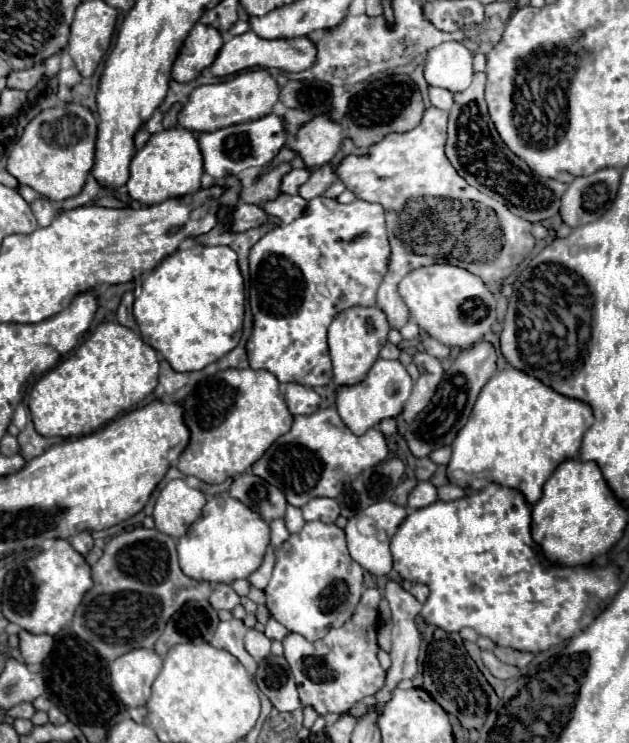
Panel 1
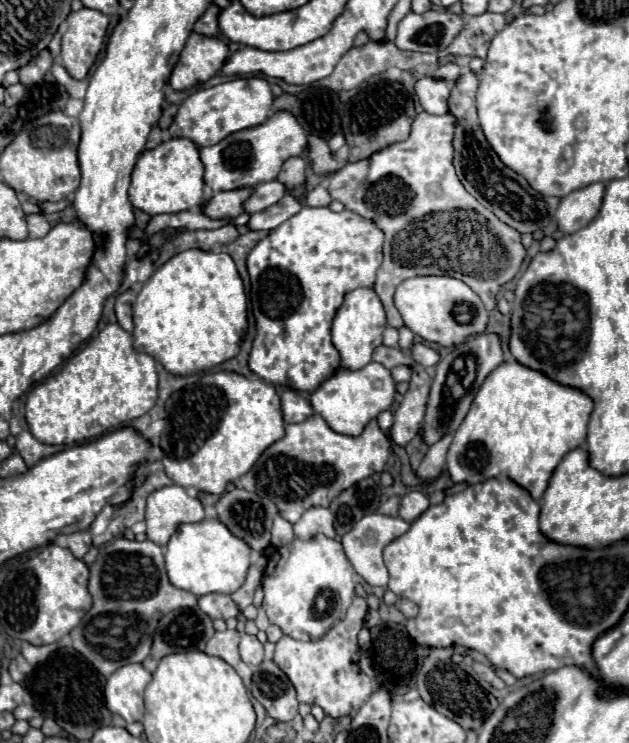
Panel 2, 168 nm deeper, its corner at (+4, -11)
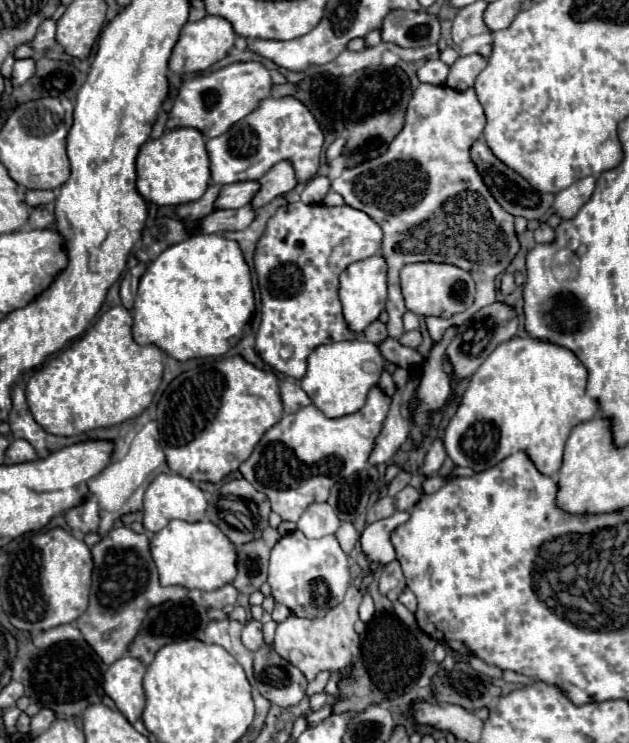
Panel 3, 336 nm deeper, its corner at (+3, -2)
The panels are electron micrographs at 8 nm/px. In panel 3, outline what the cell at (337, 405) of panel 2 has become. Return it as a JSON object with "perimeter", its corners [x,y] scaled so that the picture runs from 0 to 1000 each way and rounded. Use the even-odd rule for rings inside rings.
{"perimeter":[[[580,456],[510,464],[491,478],[491,491],[485,507],[479,510],[479,524],[520,561],[558,559],[580,545],[583,529],[603,518],[609,494],[612,483],[603,475],[603,467]]]}

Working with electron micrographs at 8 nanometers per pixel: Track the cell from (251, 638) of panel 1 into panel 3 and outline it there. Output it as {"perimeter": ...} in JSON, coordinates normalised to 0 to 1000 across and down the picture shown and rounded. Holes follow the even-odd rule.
{"perimeter":[[[399,833],[386,841],[386,855],[383,855],[383,863],[386,868],[396,873],[396,876],[409,876],[415,868],[418,868],[418,852],[415,852],[415,838]]]}

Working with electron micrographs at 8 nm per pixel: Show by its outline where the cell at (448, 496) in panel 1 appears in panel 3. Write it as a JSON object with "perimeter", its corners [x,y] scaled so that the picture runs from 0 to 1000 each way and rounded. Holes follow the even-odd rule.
{"perimeter":[[[701,639],[682,642],[682,645],[676,645],[676,650],[672,650],[672,664],[692,664],[692,661],[698,661],[711,647],[714,647],[714,642],[701,642]]]}

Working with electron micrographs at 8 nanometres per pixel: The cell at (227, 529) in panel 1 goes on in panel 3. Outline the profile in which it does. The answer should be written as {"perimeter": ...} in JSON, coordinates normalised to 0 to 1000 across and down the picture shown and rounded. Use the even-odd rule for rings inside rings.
{"perimeter":[[[278,699],[240,723],[243,755],[253,766],[256,787],[288,787],[297,793],[339,795],[377,777],[377,742],[364,723],[335,701],[297,704]]]}

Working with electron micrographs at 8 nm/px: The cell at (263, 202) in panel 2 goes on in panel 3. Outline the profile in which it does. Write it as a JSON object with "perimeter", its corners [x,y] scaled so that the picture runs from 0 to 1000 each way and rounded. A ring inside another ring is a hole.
{"perimeter":[[[383,244],[351,252],[351,262],[345,265],[345,281],[380,281],[399,273],[409,262],[415,246],[412,244]]]}

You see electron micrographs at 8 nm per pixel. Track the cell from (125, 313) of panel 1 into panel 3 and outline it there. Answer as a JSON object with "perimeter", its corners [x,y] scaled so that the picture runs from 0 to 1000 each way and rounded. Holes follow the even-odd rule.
{"perimeter":[[[218,357],[211,362],[205,362],[196,376],[192,376],[192,389],[189,389],[189,397],[192,397],[192,405],[196,405],[196,413],[199,416],[211,416],[211,402],[215,402],[215,394],[218,394],[218,381],[224,376],[224,370],[231,367],[231,357]]]}

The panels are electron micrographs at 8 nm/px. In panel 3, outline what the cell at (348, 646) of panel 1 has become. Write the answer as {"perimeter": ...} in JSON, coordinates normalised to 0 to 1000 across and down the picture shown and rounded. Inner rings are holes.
{"perimeter":[[[558,787],[558,790],[552,793],[548,806],[545,806],[536,817],[529,817],[529,822],[523,822],[514,833],[479,833],[479,830],[459,828],[450,838],[440,841],[434,873],[437,873],[453,890],[459,890],[463,895],[469,895],[469,898],[485,908],[488,917],[498,917],[510,903],[526,903],[526,906],[533,906],[533,903],[542,903],[542,900],[548,900],[548,898],[558,898],[574,879],[574,859],[564,847],[561,847],[564,836],[571,833],[571,825],[568,825],[571,814],[574,814],[574,798],[571,798],[568,790]]]}

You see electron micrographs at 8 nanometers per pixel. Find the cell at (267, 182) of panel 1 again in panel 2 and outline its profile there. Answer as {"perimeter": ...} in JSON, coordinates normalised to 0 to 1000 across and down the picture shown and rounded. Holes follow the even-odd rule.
{"perimeter":[[[382,253],[382,256],[369,256],[369,258],[347,258],[334,269],[324,272],[318,285],[328,288],[331,293],[340,293],[340,296],[375,293],[378,288],[385,288],[385,272],[394,264],[397,264],[397,253]]]}

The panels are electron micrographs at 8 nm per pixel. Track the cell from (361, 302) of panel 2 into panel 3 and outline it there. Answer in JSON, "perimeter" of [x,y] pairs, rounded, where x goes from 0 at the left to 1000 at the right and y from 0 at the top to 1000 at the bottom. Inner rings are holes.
{"perimeter":[[[587,346],[577,351],[568,351],[555,357],[542,367],[542,386],[539,386],[539,402],[545,410],[545,427],[555,437],[555,443],[564,451],[577,451],[580,443],[603,429],[603,424],[612,419],[615,405],[615,359],[606,346]]]}

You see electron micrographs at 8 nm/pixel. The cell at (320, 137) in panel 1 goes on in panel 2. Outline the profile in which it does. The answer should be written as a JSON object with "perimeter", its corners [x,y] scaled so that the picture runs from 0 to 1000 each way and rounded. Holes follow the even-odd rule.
{"perimeter":[[[458,213],[452,218],[452,223],[448,223],[448,229],[445,229],[439,242],[445,248],[452,248],[452,253],[458,258],[464,258],[471,250],[483,248],[483,242],[486,242],[486,223],[490,223],[490,218],[483,213]]]}

